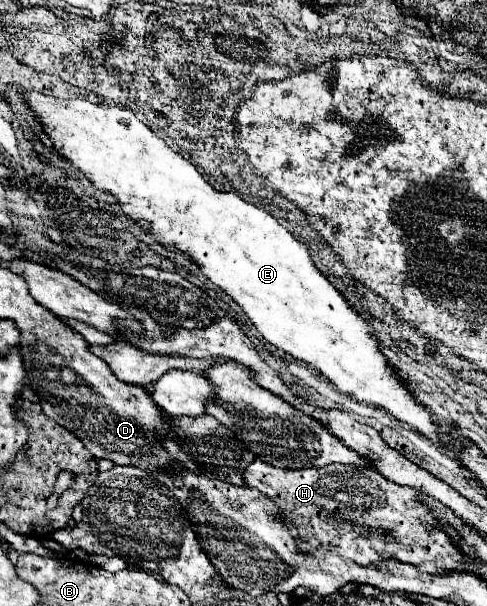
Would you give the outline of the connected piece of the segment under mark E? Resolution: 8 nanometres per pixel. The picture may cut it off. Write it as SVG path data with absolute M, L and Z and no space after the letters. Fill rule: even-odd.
M23 91L23 99L33 111L35 121L41 125L41 131L49 139L51 147L63 159L71 161L71 165L81 171L97 189L111 193L119 203L123 215L151 233L161 247L181 253L191 263L195 263L213 285L217 285L231 301L235 301L243 309L243 313L267 343L325 375L341 393L347 393L361 403L385 409L395 419L415 427L437 447L443 447L439 441L439 427L431 419L429 409L419 405L413 399L413 393L389 369L389 361L379 351L378 340L371 325L341 297L341 293L327 281L327 277L317 271L307 247L297 241L265 209L243 201L241 197L237 197L237 193L213 189L211 183L205 181L203 175L195 169L195 165L175 153L163 137L143 125L129 109L103 107L85 99L61 101L35 91Z

